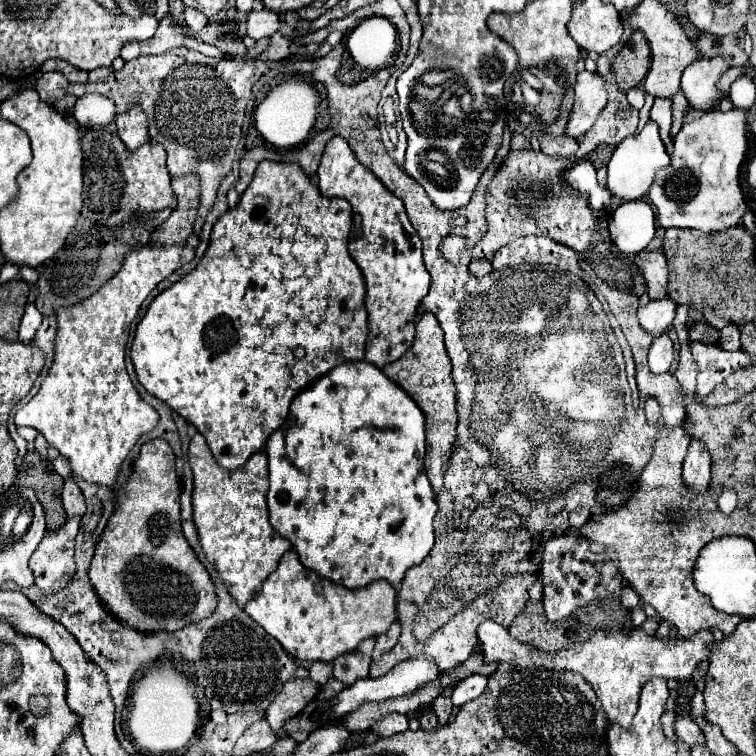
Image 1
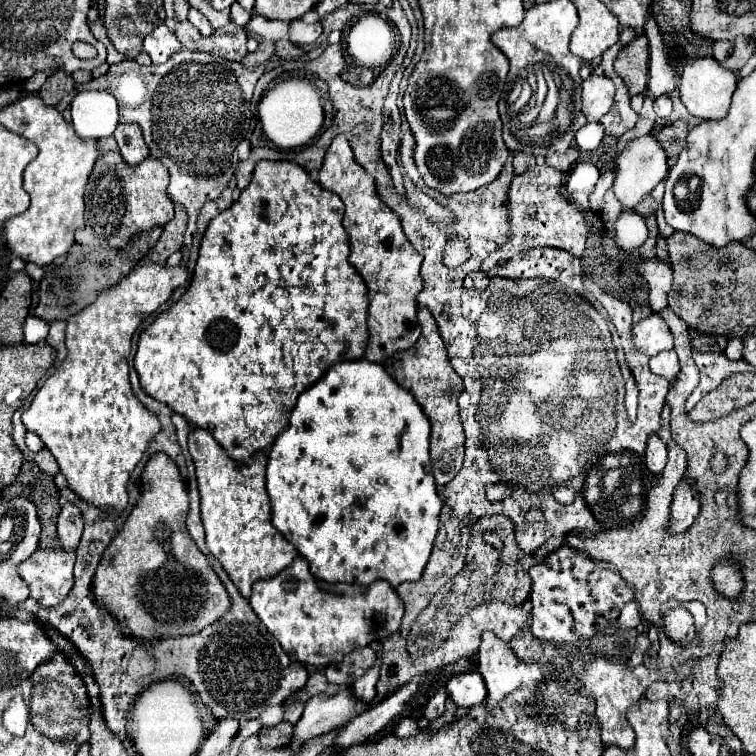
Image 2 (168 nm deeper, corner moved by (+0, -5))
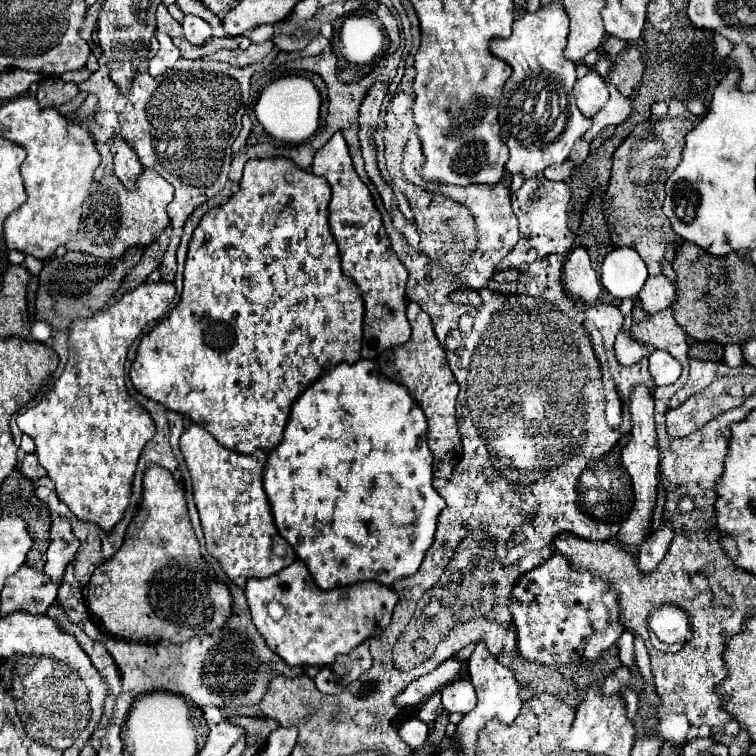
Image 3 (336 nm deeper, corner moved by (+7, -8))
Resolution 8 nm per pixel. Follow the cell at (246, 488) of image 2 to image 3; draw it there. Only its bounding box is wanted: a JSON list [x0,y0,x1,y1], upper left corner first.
[181,424,295,588]

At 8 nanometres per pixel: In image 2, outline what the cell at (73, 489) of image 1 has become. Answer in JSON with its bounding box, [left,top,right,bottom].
[58,503,82,551]

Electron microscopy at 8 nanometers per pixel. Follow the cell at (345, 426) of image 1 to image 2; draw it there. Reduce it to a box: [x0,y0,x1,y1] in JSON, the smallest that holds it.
[266,359,442,587]

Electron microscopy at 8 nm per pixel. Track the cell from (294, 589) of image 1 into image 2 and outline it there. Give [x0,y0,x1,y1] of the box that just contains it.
[250,555,404,667]

